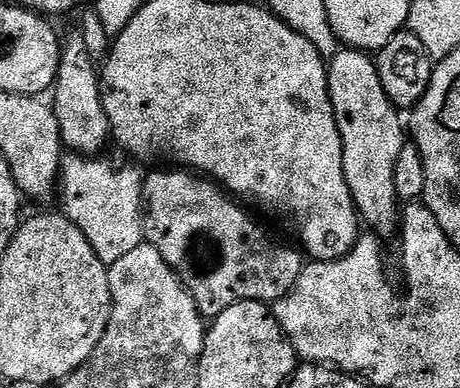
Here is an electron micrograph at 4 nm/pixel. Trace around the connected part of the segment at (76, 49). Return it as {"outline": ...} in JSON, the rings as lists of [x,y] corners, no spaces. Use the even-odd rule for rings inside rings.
{"outline":[[[80,33],[64,36],[59,73],[51,88],[51,106],[55,113],[55,121],[59,121],[62,144],[70,152],[78,155],[97,157],[108,145],[111,132],[109,118],[101,100],[101,76],[98,68],[93,68],[93,63],[94,56],[90,55]]]}

